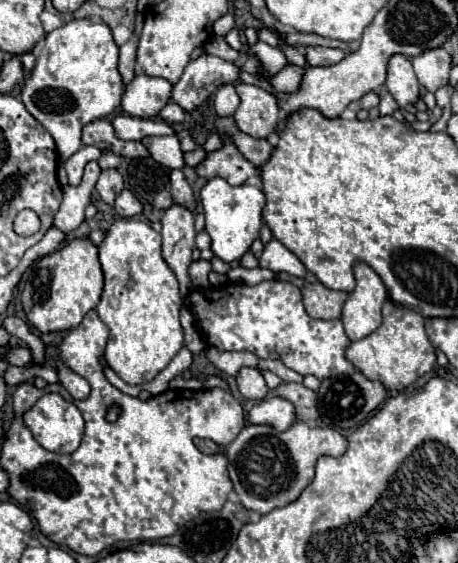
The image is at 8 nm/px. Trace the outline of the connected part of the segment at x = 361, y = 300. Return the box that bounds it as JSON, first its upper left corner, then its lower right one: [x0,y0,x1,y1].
[342,262,388,340]

